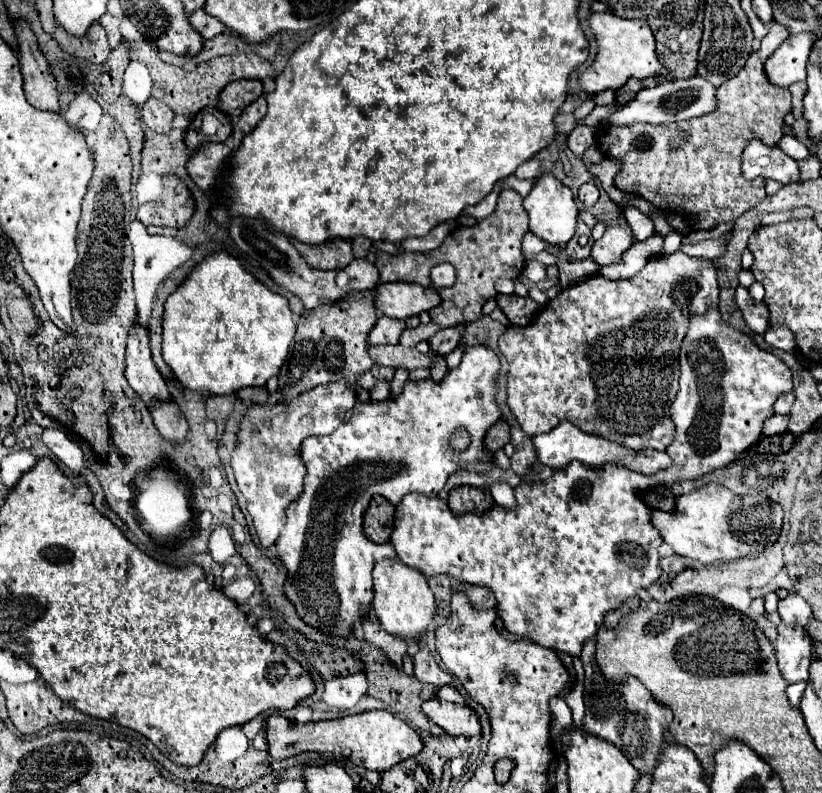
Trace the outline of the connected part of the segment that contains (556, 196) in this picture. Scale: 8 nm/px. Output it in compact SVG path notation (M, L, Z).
M542 174L540 178L536 178L534 188L524 198L524 210L528 212L528 218L530 218L530 230L536 236L540 236L544 242L552 246L560 246L560 244L566 244L574 236L574 228L578 220L578 208L574 202L574 194L568 186L564 186L552 174Z

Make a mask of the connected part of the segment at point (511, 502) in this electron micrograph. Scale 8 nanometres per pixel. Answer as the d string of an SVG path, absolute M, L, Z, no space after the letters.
M498 482L498 484L494 484L494 486L490 488L490 492L492 492L492 496L496 498L496 504L498 504L500 508L504 508L504 510L516 510L514 490L512 490L508 484Z

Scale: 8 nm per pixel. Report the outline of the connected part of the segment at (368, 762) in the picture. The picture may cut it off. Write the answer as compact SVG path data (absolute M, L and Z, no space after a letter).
M372 710L354 716L344 716L338 720L320 720L308 724L296 724L280 714L272 714L264 724L264 732L268 740L268 754L274 760L284 760L304 752L338 754L350 758L356 766L376 772L384 772L422 750L420 736L404 720L396 718L388 710Z

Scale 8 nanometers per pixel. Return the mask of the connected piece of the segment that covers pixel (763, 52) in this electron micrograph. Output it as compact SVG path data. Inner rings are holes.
M770 22L760 50L752 52L744 68L718 88L716 110L710 114L668 126L634 124L632 130L618 128L624 134L618 138L604 138L606 132L616 128L602 128L598 136L602 152L622 162L614 186L652 202L660 210L684 216L696 230L710 230L722 222L732 224L748 208L762 202L766 198L764 178L746 180L742 176L742 152L756 138L766 146L776 146L784 136L784 116L792 108L790 92L788 88L772 88L764 80L764 62L784 38L788 38L788 32Z

